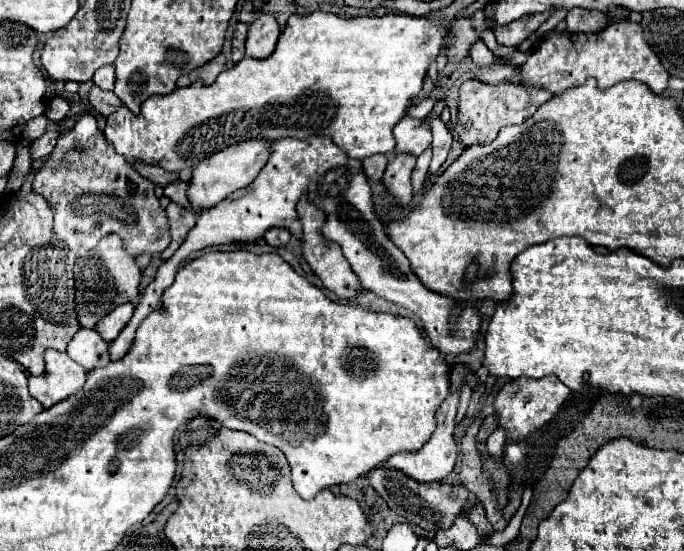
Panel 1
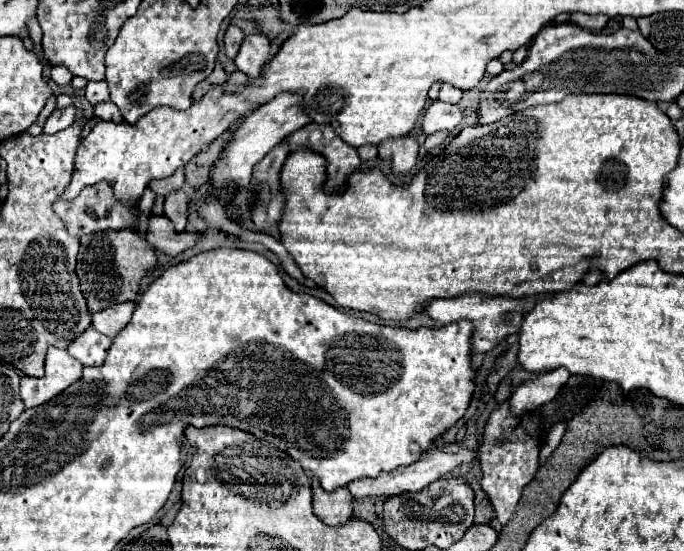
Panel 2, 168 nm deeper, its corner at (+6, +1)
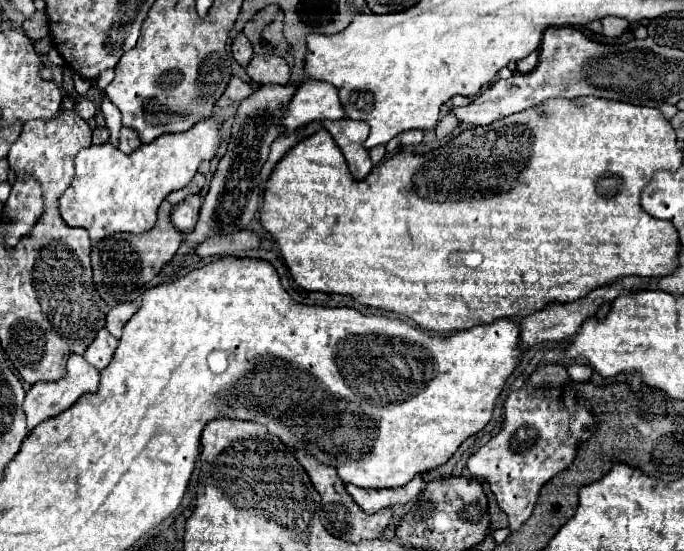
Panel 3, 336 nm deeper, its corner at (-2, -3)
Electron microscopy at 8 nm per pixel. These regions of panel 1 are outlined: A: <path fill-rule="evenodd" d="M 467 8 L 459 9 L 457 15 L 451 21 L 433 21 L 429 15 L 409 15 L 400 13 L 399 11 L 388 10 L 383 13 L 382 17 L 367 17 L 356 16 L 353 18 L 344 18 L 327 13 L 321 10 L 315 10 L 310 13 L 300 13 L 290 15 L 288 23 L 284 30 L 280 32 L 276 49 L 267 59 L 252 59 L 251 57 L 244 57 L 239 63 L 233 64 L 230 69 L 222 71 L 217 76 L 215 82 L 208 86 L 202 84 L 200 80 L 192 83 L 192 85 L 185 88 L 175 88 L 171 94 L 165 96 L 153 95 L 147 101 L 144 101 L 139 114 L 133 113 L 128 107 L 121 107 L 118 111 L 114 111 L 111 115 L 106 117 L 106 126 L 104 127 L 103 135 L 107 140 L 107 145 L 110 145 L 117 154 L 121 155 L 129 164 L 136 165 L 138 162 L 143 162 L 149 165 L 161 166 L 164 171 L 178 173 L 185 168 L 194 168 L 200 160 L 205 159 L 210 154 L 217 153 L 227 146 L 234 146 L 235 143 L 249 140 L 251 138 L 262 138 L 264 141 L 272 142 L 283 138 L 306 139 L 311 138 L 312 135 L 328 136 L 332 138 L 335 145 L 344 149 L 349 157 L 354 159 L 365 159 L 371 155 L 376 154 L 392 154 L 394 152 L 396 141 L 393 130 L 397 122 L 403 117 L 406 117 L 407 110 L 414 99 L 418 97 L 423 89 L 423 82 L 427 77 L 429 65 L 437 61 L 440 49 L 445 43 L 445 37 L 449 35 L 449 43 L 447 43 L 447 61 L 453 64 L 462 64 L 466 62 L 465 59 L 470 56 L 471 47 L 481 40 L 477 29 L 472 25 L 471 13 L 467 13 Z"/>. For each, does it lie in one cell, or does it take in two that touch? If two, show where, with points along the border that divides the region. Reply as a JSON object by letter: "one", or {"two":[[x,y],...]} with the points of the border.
{"A":"one"}

